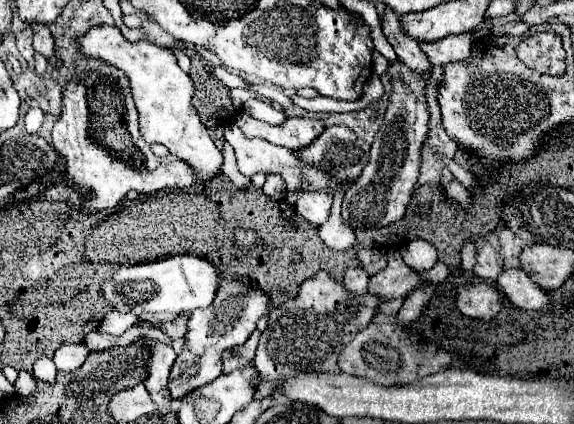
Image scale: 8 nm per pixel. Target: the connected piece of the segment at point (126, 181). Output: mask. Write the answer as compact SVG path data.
M72 76L70 84L64 88L62 116L52 130L52 144L66 158L68 178L80 186L80 192L84 196L84 208L88 208L92 212L116 206L130 190L136 190L138 194L156 194L162 188L174 188L174 186L186 188L186 186L192 186L196 182L196 172L180 160L160 164L154 171L140 171L136 170L134 166L122 162L120 158L116 158L116 154L112 154L110 150L98 146L88 136L86 86L80 84L80 76Z

